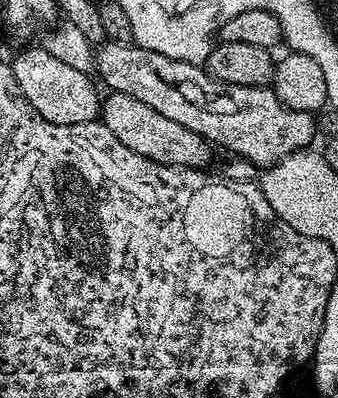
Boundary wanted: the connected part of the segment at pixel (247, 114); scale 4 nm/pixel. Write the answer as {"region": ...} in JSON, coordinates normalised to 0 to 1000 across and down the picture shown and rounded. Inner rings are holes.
{"region":[[[308,106],[284,131],[284,181],[308,198],[311,224],[334,231],[370,231],[408,256],[432,256],[444,276],[467,276],[491,296],[515,296],[536,317],[574,327],[615,354],[618,364],[654,362],[678,372],[698,392],[716,392],[746,412],[802,417],[870,387],[908,374],[935,342],[935,312],[926,284],[885,281],[840,271],[834,256],[811,239],[802,219],[754,221],[751,216],[692,216],[636,201],[589,158],[562,151],[491,146],[441,121],[420,121],[399,108],[343,111]]]}

